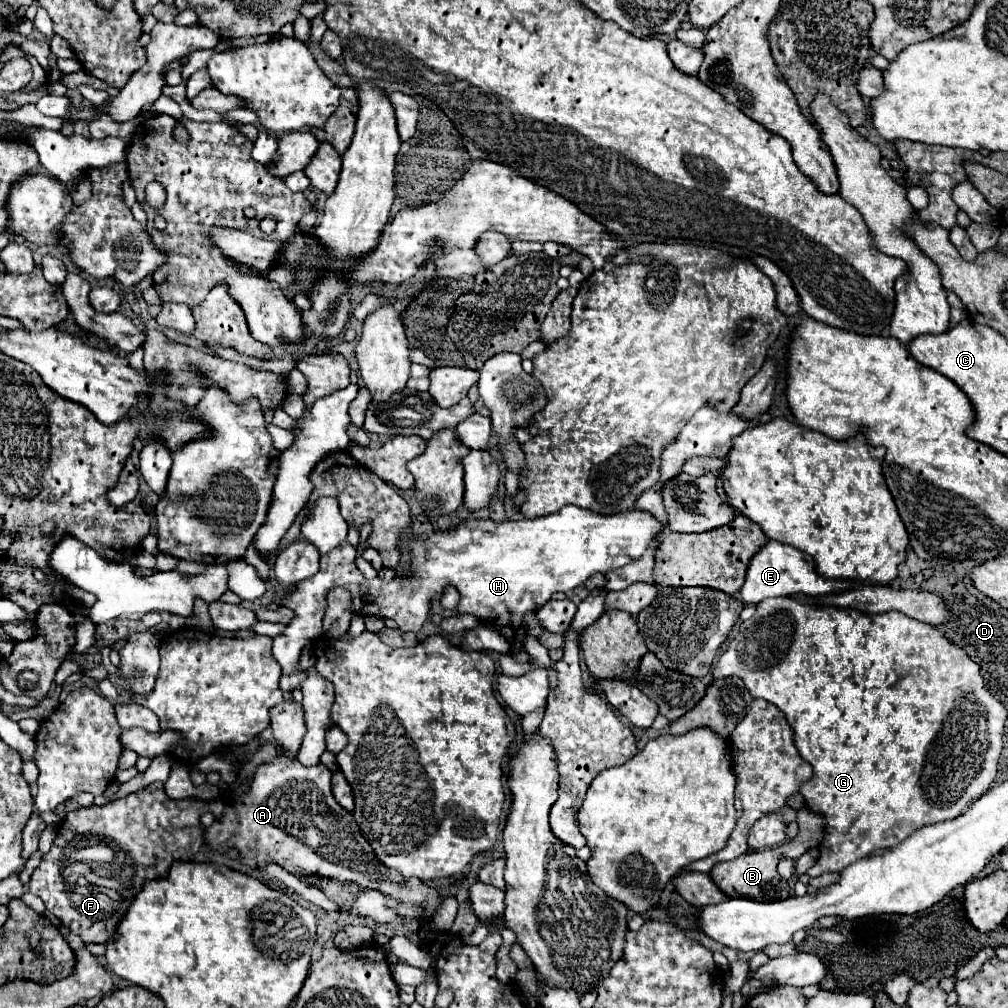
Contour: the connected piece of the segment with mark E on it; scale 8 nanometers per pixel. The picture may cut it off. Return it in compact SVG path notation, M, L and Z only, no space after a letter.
M766 541L764 547L760 547L760 551L752 557L752 563L748 563L748 573L746 573L746 581L740 589L740 595L744 599L746 605L756 605L768 597L786 597L792 593L804 593L808 597L818 597L818 595L830 595L836 591L844 591L848 583L838 581L836 579L828 579L822 575L816 575L814 563L810 559L808 553L792 547L792 545L784 545L780 541Z

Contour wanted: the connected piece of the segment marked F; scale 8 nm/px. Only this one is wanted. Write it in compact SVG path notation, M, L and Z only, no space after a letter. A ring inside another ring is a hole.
M160 787L154 789L154 793L142 789L104 807L92 805L68 813L66 827L62 825L58 829L52 849L42 857L42 863L32 873L32 879L28 883L30 893L38 895L46 903L46 909L52 915L56 915L64 927L82 937L86 945L106 943L116 933L132 899L142 891L144 883L150 879L162 879L164 875L168 875L168 869L174 861L190 861L194 853L202 847L204 843L202 841L204 827L200 825L202 803L204 801L200 799L182 799L182 801L170 799ZM98 847L108 847L108 851L112 851L112 861L98 861L98 859L94 861L94 855L90 851Z

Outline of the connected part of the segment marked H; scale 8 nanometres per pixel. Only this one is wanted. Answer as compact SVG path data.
M566 505L560 511L536 519L518 519L518 521L492 521L492 519L464 519L460 525L448 529L448 531L434 531L430 535L416 535L414 541L408 547L410 553L410 569L416 571L412 577L418 577L418 585L414 587L400 587L400 585L386 585L382 579L372 579L368 581L358 567L354 565L356 559L356 547L344 541L340 547L334 551L322 555L322 565L320 571L310 577L302 579L300 583L290 589L280 605L288 607L294 611L292 623L286 627L282 633L282 639L274 639L274 659L282 665L282 673L298 673L298 659L302 653L302 645L308 645L316 641L318 629L322 629L322 619L326 613L326 595L334 587L344 587L350 593L352 599L352 613L364 615L364 617L380 617L380 619L392 619L398 623L400 631L414 631L418 633L422 623L428 617L430 603L434 599L440 599L444 589L448 585L456 587L460 593L460 603L456 607L456 613L470 613L478 621L488 621L494 623L498 621L498 633L506 637L512 649L522 651L524 649L524 637L526 637L526 625L524 625L524 615L528 611L538 611L556 591L570 591L594 575L594 573L604 573L604 571L614 571L618 567L624 567L632 559L638 559L646 549L652 539L662 533L664 529L660 523L656 523L650 515L644 515L644 511L628 511L628 513L616 513L616 515L596 515L592 511L584 511L576 505Z

